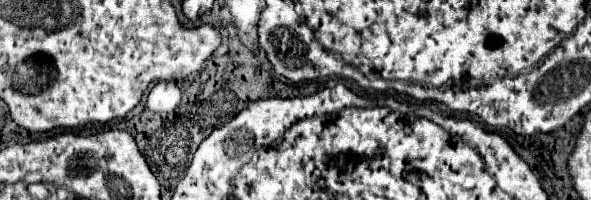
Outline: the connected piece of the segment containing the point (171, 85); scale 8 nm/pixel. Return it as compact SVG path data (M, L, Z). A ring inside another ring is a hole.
M158 81L148 95L148 109L170 113L180 105L180 87L176 81Z

